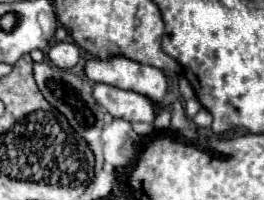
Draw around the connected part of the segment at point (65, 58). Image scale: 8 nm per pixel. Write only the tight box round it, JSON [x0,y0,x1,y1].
[48,42,80,68]

